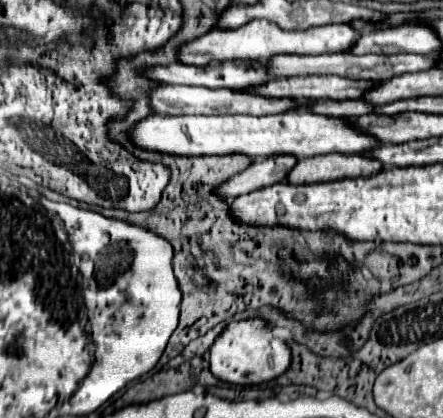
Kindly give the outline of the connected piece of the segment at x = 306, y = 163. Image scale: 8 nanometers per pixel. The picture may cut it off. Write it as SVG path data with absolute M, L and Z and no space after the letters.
M327 153L315 157L301 157L289 173L289 183L307 185L319 181L335 181L343 177L369 177L383 169L375 157L361 153Z

